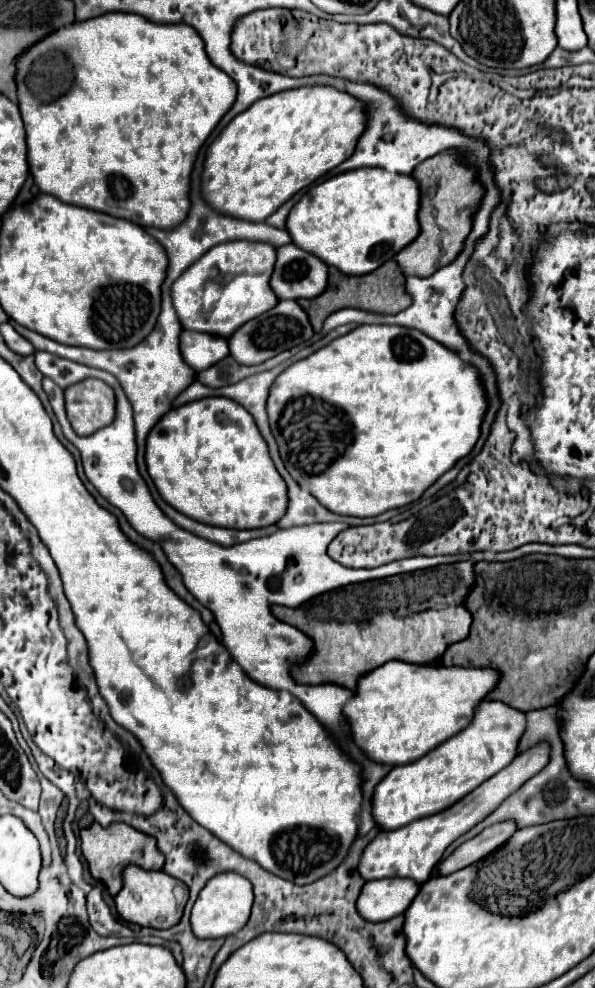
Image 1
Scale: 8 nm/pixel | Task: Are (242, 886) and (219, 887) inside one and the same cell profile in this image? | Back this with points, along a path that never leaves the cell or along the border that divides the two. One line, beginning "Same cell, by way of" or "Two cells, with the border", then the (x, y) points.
Same cell, by way of (231, 884)

